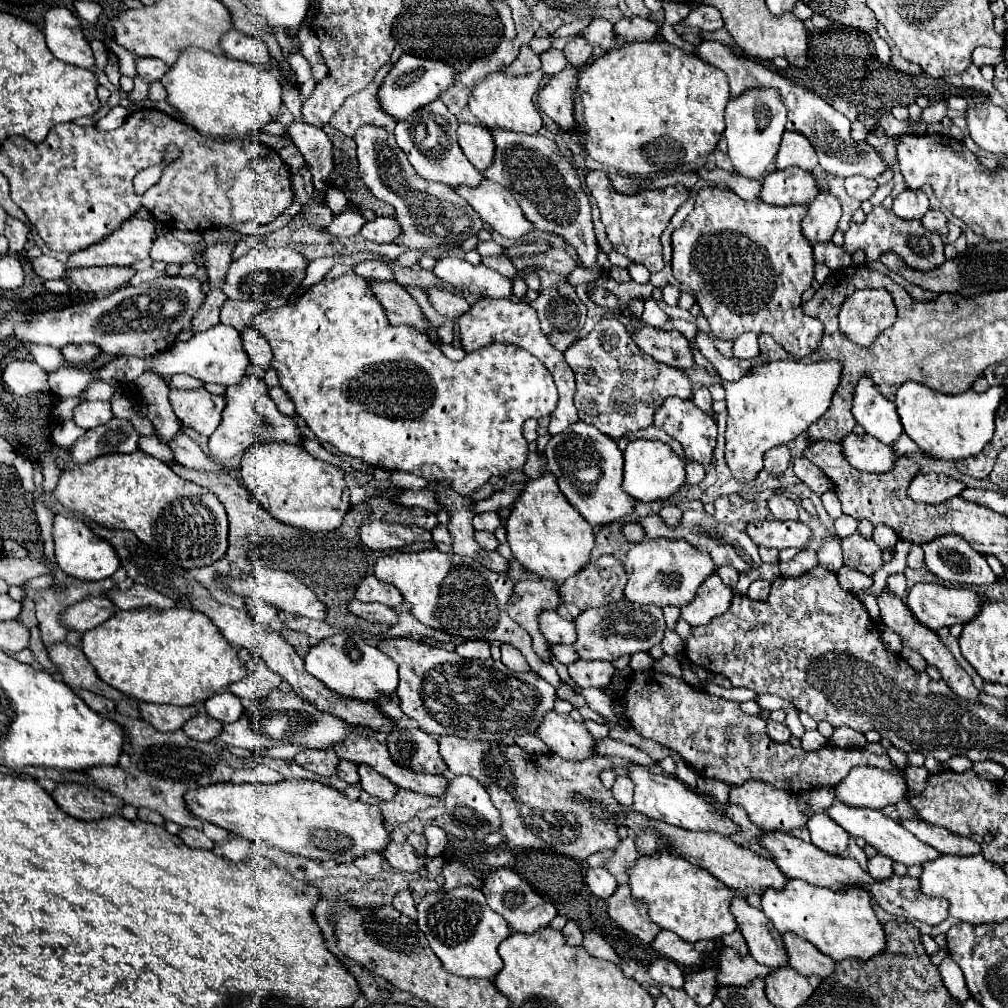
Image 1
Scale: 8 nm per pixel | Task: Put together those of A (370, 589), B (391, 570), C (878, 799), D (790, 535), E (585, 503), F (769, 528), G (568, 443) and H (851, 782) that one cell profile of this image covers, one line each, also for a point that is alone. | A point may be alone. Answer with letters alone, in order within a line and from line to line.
A
B
C H
D F
E G

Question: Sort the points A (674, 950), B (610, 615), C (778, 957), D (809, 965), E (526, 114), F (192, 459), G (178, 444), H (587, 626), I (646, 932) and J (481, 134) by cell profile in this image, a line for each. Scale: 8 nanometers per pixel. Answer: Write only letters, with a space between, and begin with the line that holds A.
A
B H
C
D
E
F G
I
J

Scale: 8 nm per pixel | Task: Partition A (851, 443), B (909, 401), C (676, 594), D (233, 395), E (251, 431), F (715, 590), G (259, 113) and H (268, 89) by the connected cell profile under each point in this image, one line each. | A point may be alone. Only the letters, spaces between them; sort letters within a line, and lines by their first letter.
A
B
C
D E
F
G H

